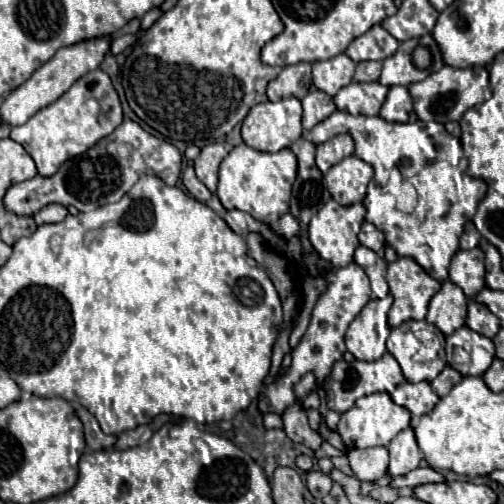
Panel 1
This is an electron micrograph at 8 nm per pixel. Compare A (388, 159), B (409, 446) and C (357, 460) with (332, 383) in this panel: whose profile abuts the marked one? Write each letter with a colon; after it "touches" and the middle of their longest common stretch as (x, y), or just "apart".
A: apart
B: apart
C: apart

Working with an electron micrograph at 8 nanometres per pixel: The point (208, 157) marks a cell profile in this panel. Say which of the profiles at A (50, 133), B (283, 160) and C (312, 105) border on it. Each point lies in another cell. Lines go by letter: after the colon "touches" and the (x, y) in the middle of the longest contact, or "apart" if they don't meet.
A: apart
B: touches (219, 169)
C: apart

